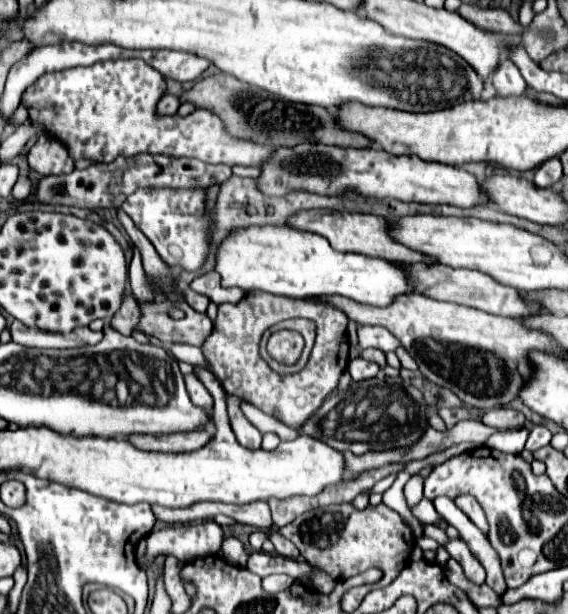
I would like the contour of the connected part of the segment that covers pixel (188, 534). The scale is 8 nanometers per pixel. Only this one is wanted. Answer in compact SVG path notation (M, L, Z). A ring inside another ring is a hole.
M206 520L200 524L162 528L158 532L150 532L146 540L148 540L146 556L170 554L182 562L190 562L198 556L216 554L224 540L224 532L216 522Z

